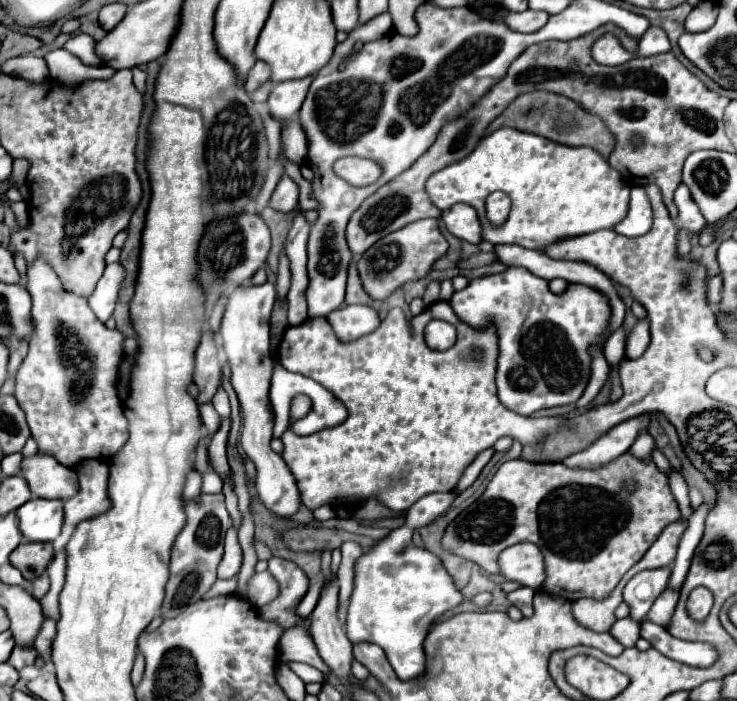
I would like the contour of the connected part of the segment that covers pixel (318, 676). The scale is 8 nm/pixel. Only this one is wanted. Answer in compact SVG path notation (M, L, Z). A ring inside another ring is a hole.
M286 662L286 666L288 666L294 674L298 674L304 682L322 682L322 678L324 678L324 674L322 674L320 670L312 668L312 666L308 666L308 664L302 664L302 662Z

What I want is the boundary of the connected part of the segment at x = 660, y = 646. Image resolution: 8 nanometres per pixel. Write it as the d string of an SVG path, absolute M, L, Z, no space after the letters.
M648 620L640 624L640 636L644 640L648 640L652 644L652 648L656 648L660 654L664 654L672 660L684 662L688 666L706 668L718 658L718 652L710 644L678 640L678 638L670 636L666 632L666 628L662 628L658 624L652 624Z

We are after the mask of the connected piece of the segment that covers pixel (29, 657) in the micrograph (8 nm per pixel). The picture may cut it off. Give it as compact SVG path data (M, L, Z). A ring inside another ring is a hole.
M16 646L16 650L12 650L12 656L8 658L8 664L12 664L16 670L22 670L24 666L34 664L36 656L38 656L38 654L36 654L34 648L22 648L22 646Z

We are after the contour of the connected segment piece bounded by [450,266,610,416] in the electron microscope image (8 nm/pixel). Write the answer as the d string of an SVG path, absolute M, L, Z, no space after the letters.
M516 266L504 270L502 274L490 274L470 280L464 290L452 294L450 306L454 308L458 318L470 326L480 326L486 320L496 326L500 340L498 372L496 372L498 398L506 408L522 416L530 416L542 408L572 404L582 396L590 378L588 346L602 340L602 334L610 320L610 308L606 296L598 294L594 288L570 284L564 294L556 296L548 290L546 280L530 274L526 268Z

